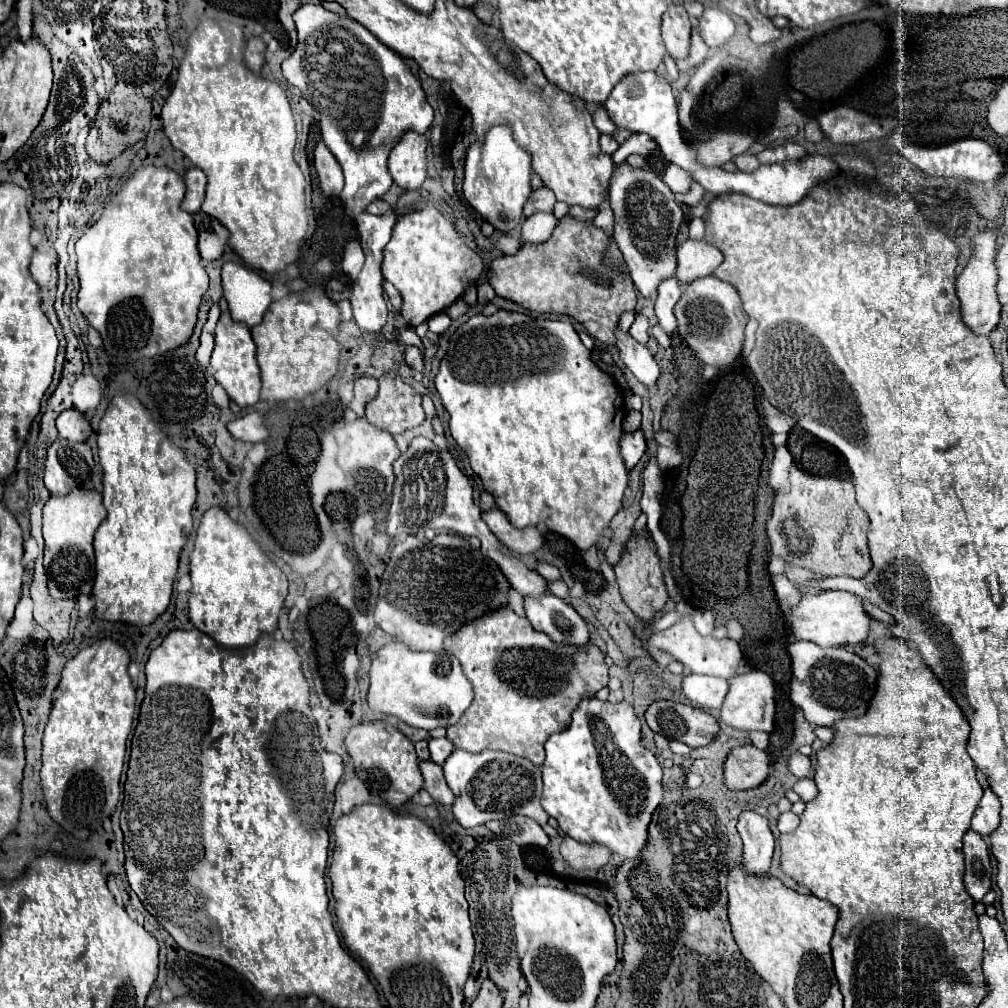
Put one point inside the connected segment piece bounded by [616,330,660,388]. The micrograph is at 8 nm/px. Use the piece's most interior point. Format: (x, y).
(636, 356)

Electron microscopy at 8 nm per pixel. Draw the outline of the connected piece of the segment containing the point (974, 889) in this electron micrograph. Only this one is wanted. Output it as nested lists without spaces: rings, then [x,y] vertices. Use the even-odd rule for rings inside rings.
[[[968,830],[964,834],[964,858],[966,858],[966,874],[964,874],[964,886],[966,892],[980,902],[986,892],[990,892],[992,882],[992,868],[990,868],[990,856],[988,846],[982,836],[978,836],[974,830]]]

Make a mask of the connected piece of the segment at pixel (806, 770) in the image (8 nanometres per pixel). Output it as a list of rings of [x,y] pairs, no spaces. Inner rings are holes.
[[[794,752],[788,760],[788,766],[792,770],[794,776],[800,776],[800,778],[812,778],[812,762],[808,756],[802,756],[800,752]]]

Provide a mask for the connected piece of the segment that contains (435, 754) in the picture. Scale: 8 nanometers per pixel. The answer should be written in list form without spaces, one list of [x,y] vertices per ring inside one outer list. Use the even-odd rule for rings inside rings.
[[[432,738],[432,740],[430,740],[432,760],[434,760],[436,764],[440,764],[440,766],[446,762],[446,758],[452,754],[452,750],[454,750],[454,746],[452,746],[452,742],[450,742],[448,738]]]

